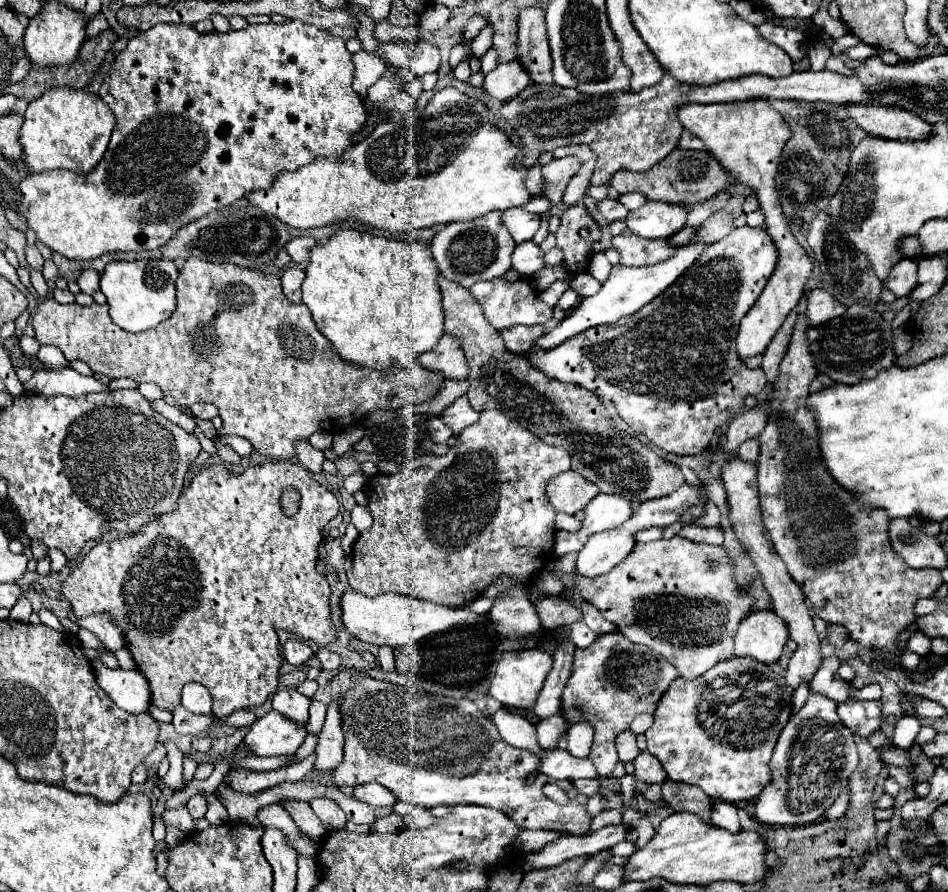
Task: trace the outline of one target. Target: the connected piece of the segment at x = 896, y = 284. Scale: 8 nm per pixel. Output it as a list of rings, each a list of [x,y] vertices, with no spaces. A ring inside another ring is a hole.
[[[903,258],[893,266],[889,278],[883,282],[895,296],[909,296],[911,288],[917,284],[917,262]]]

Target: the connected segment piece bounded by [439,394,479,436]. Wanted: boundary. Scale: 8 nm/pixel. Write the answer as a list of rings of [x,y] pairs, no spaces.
[[[463,394],[463,396],[459,396],[455,402],[451,402],[451,404],[439,414],[439,418],[441,418],[441,420],[453,430],[453,434],[457,436],[463,428],[471,426],[471,424],[479,418],[479,414],[469,406],[467,396]]]

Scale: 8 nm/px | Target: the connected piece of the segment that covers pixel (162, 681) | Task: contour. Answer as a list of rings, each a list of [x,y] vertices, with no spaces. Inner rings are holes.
[[[267,460],[261,466],[253,466],[247,468],[241,474],[231,472],[225,464],[213,464],[201,472],[195,474],[195,478],[191,480],[191,484],[183,490],[183,494],[179,496],[177,508],[175,512],[167,512],[163,516],[157,516],[155,520],[151,520],[149,524],[145,524],[139,532],[135,532],[129,538],[123,540],[115,540],[115,542],[105,542],[105,544],[97,544],[93,546],[85,558],[81,560],[81,564],[77,568],[71,570],[69,578],[63,582],[63,596],[71,602],[73,606],[73,614],[77,618],[95,614],[95,612],[109,612],[115,622],[125,630],[125,642],[127,648],[131,650],[135,662],[137,662],[137,670],[143,672],[143,676],[149,680],[151,686],[151,704],[165,708],[165,710],[173,710],[179,704],[179,696],[181,696],[181,688],[187,682],[199,682],[203,684],[211,698],[213,698],[213,714],[215,718],[225,718],[237,710],[249,710],[249,708],[257,708],[263,706],[263,702],[277,690],[279,682],[279,668],[281,668],[281,652],[279,652],[279,638],[277,638],[277,628],[289,630],[293,634],[297,634],[303,640],[313,640],[317,644],[331,644],[335,642],[335,630],[331,628],[329,622],[329,584],[325,580],[323,574],[317,572],[315,568],[315,560],[317,560],[317,546],[321,544],[321,532],[323,528],[337,516],[339,512],[339,502],[335,498],[333,492],[329,492],[325,486],[321,486],[311,472],[307,472],[301,464],[295,464],[291,460]],[[293,486],[301,492],[301,508],[293,518],[287,518],[281,512],[279,506],[279,498],[283,488]]]

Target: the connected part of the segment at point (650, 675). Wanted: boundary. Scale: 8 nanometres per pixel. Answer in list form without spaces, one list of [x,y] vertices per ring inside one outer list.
[[[619,632],[601,634],[589,648],[575,650],[571,678],[563,690],[561,712],[567,724],[593,724],[595,738],[589,760],[595,764],[599,776],[609,776],[617,764],[617,734],[627,730],[637,714],[651,714],[675,678],[677,670],[667,660],[663,660],[663,656],[645,646],[633,644]]]

